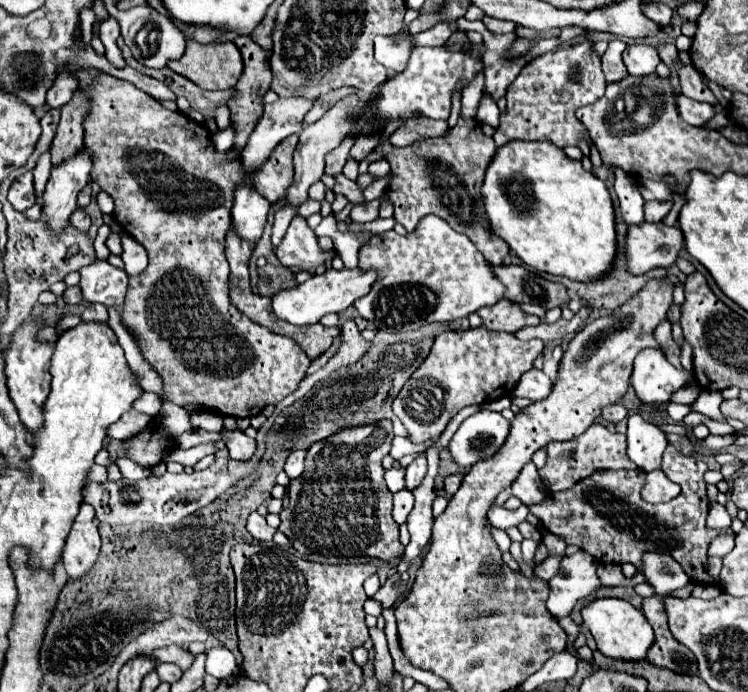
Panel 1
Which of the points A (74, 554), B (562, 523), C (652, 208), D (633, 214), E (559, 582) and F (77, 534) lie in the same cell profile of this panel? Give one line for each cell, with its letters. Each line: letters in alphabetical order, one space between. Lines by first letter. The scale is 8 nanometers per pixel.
A F
B
C
D
E

